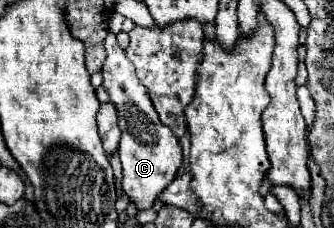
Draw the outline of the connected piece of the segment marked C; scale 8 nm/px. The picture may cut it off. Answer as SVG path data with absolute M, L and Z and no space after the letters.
M113 31L105 37L105 51L107 61L103 65L103 85L109 91L111 103L117 107L119 127L123 129L117 149L123 165L123 191L139 211L149 209L157 201L159 193L175 179L177 169L181 167L181 145L171 129L159 121L147 89L139 83L139 79L135 79L135 69L125 57L125 51L117 45Z

